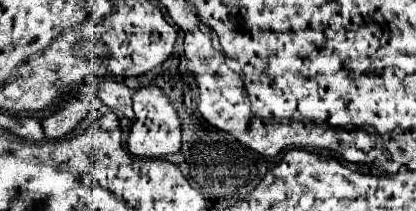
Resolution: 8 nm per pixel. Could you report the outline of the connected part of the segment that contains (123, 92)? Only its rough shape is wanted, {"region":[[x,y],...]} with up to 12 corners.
{"region":[[102,81],[98,95],[110,109],[130,117],[132,91],[118,81]]}

